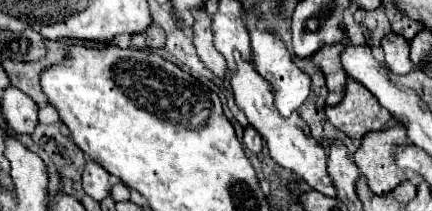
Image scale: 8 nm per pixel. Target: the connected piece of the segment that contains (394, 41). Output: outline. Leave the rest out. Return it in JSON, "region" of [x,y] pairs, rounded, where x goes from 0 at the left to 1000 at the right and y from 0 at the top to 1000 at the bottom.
{"region":[[[898,152],[884,180],[884,237],[894,256],[894,313],[912,351],[944,351],[954,332],[954,284],[949,284],[949,227],[944,190],[931,161]]]}

